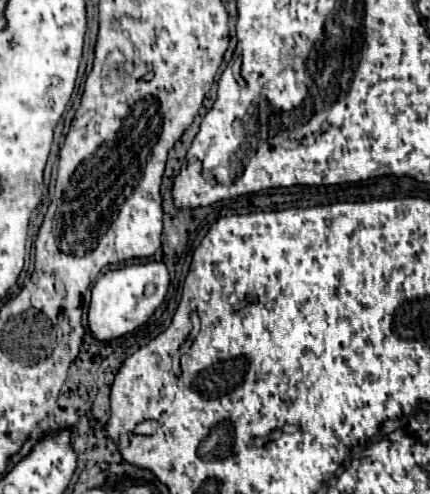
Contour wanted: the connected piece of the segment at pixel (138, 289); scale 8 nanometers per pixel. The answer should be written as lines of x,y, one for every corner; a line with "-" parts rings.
163,261
131,263
121,269
107,271
93,287
89,305
89,329
95,339
111,341
143,325
163,303
169,287
169,271

